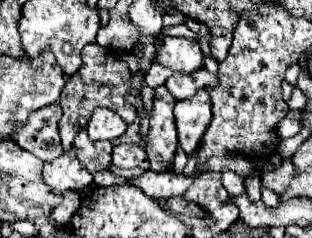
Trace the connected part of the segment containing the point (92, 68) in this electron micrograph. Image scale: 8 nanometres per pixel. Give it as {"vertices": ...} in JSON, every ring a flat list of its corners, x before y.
{"vertices":[[91,43,87,47,83,47,81,57,83,57,83,67,79,67,79,71,67,79,67,83,61,91,61,101,59,101,59,105,63,109,63,117,59,121,59,135,61,135,61,143,63,143,65,151,73,147,73,139,75,139,77,131,81,127,87,127,87,121,97,107,107,107,107,109,119,113,125,123,133,123,133,119,135,119,135,107,125,103,131,71,117,57,117,53,107,47,99,47,97,43]]}

